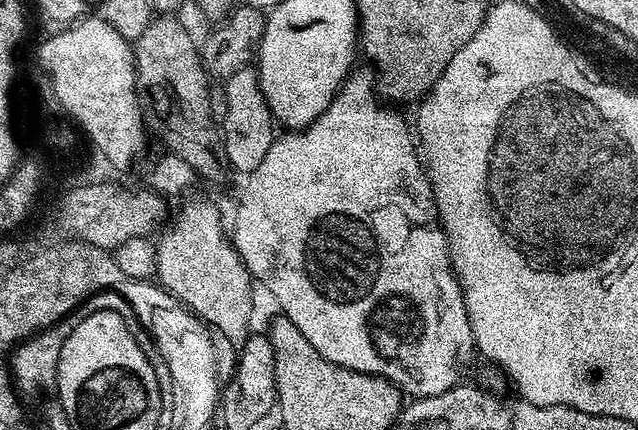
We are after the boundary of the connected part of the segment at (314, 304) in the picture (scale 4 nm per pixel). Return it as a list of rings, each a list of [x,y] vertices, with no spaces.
[[[352,69],[325,112],[321,112],[321,116],[317,116],[317,120],[313,120],[313,124],[303,130],[280,133],[269,152],[265,152],[265,160],[257,164],[252,174],[246,175],[244,182],[247,183],[239,194],[235,227],[232,230],[230,227],[229,238],[252,279],[258,285],[260,282],[275,297],[276,304],[283,309],[280,311],[286,318],[293,320],[297,328],[301,328],[301,336],[305,336],[305,340],[309,340],[309,344],[313,344],[313,348],[317,348],[325,360],[341,368],[381,376],[392,382],[404,395],[411,394],[407,396],[412,399],[428,398],[460,385],[459,369],[463,366],[463,357],[475,350],[475,337],[465,308],[463,288],[451,264],[451,247],[447,245],[447,234],[439,222],[431,182],[421,161],[412,127],[408,119],[406,122],[395,110],[398,109],[381,101],[377,93],[377,79],[370,69]]]

